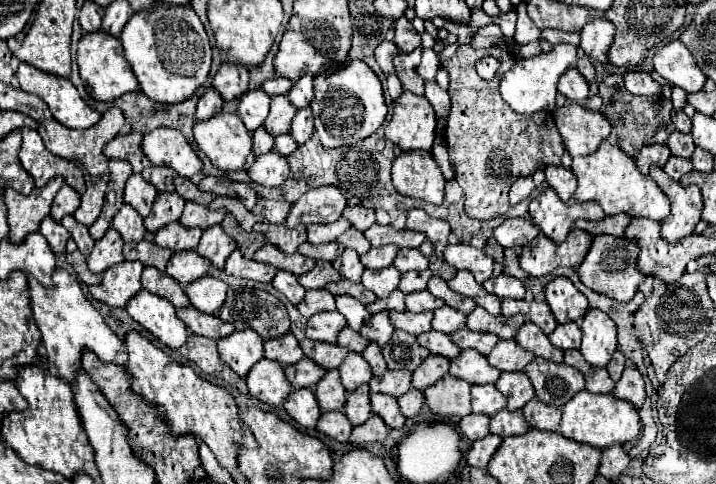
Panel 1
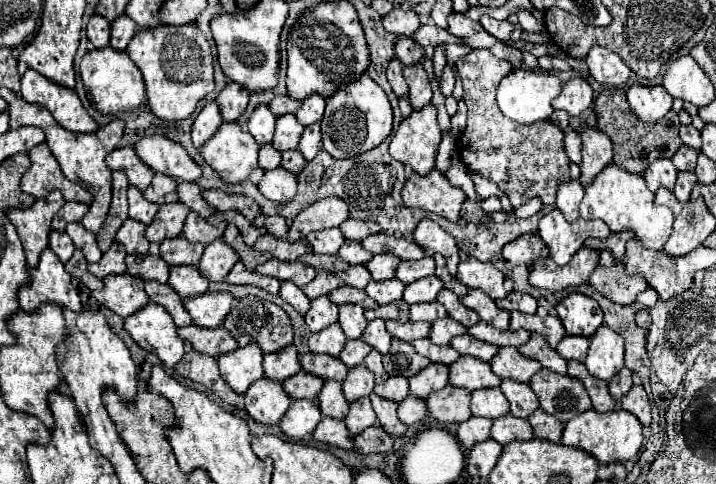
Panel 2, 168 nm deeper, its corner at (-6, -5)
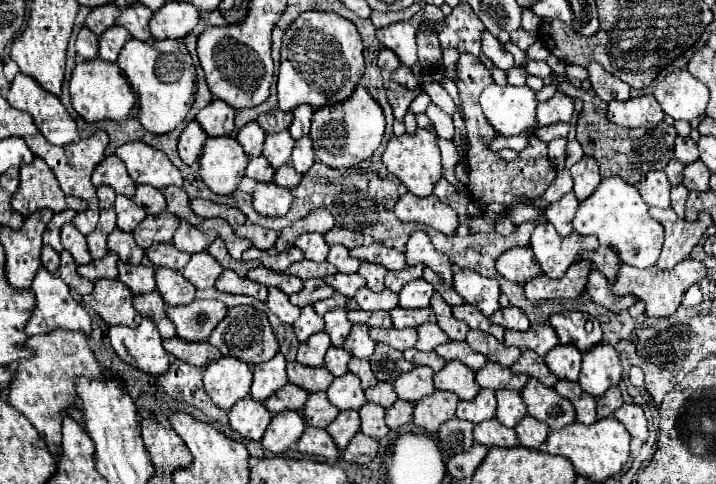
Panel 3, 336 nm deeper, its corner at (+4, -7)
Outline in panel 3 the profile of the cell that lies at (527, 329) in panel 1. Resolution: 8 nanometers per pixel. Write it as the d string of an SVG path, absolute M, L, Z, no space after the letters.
M529 351L521 353L519 361L511 367L511 371L513 373L525 373L529 377L535 377L545 387L555 387L555 383L557 383L557 377L553 377L553 373L549 373L545 361L541 357L537 357L537 353L529 353Z

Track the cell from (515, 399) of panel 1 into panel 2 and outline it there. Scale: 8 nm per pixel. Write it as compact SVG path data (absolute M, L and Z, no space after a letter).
M503 379L501 391L511 403L511 415L513 417L527 419L535 409L539 409L539 399L537 399L535 391L529 387L529 383Z

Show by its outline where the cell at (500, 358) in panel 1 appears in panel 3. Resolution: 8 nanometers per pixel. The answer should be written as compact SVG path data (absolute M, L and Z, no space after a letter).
M487 361L487 365L477 371L475 381L483 387L483 389L491 389L497 391L499 389L513 389L513 391L521 391L529 377L525 375L515 375L509 369L501 367L501 365L493 365L491 361Z

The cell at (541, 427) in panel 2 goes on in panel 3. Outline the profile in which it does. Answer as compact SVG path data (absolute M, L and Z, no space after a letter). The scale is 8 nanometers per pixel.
M525 415L517 423L515 431L517 431L517 437L519 437L519 445L527 447L527 449L539 449L549 435L549 427L543 421L537 421L529 415Z

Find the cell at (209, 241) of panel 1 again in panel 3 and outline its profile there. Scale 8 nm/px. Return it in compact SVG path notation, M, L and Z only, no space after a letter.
M207 251L191 255L191 261L183 269L183 277L197 289L213 287L221 273L223 273L221 265L217 265L217 261L213 261L213 257Z

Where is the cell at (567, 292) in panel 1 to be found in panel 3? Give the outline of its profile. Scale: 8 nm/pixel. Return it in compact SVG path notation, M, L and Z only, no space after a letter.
M557 313L551 315L549 323L557 331L561 345L575 345L581 353L587 353L603 341L599 321L587 313Z

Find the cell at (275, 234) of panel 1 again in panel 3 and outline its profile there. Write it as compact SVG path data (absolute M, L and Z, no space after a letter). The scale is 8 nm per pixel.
M253 247L243 253L243 261L251 261L251 259L257 259L263 267L273 269L273 271L287 271L289 265L291 265L287 253L275 253L275 251L263 253L263 251L253 249Z

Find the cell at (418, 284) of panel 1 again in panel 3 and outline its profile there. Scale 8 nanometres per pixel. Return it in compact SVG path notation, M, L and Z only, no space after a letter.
M425 279L411 281L399 293L399 307L403 307L403 309L421 309L421 307L427 307L431 295L433 295L433 285L429 285Z

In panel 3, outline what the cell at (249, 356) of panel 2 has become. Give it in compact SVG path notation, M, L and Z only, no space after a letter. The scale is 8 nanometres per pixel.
M221 357L205 367L203 387L217 407L229 411L239 399L249 395L251 377L249 365L233 357Z

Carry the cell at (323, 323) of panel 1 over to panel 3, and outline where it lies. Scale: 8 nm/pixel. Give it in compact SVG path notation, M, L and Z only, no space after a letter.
M323 331L315 333L313 337L309 337L309 341L299 345L297 361L301 365L307 365L307 367L321 367L323 365L323 357L325 357L329 347L331 347L329 335L325 335Z

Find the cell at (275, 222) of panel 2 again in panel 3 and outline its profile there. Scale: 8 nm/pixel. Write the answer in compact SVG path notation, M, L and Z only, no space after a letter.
M249 221L245 225L241 225L241 229L237 229L235 235L237 237L243 237L243 239L249 239L257 249L263 249L263 251L273 249L275 239L277 239L277 233L275 231L261 229L261 227L257 227L257 225L249 223Z

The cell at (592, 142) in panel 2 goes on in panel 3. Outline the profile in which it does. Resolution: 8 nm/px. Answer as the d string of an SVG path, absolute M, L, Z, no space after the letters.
M583 157L579 163L575 163L571 167L571 175L573 175L573 191L577 195L577 201L585 201L599 185L601 177L599 177L599 169L597 169L597 161L593 161L591 157Z

